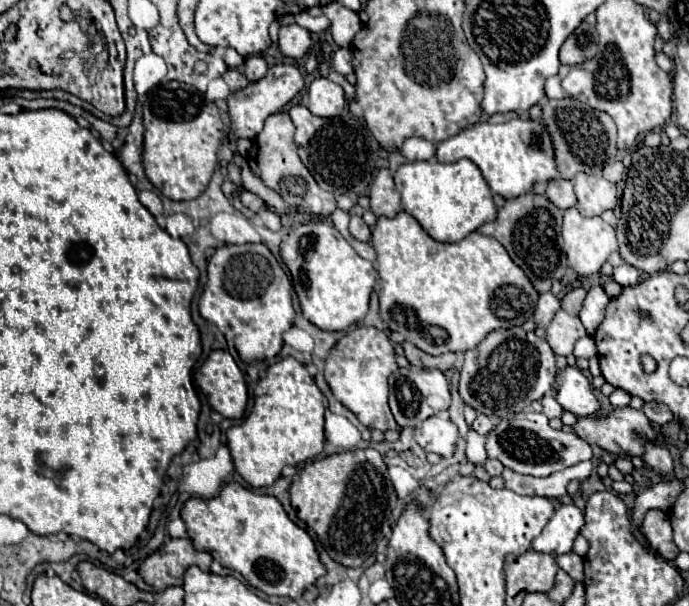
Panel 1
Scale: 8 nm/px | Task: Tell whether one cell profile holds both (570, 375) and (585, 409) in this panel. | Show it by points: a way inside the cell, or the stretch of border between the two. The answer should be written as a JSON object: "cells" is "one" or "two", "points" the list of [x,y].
{"cells":"one","points":[[583,409]]}

